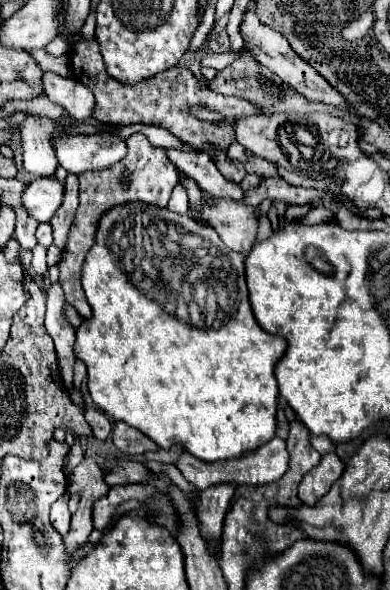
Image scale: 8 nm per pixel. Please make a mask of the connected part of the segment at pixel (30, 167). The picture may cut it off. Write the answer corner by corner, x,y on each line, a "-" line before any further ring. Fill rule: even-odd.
28,115
20,125
22,149
24,149
24,169
36,177
54,177
58,167
54,149
50,147
50,135
72,133
64,123
54,123
46,117

